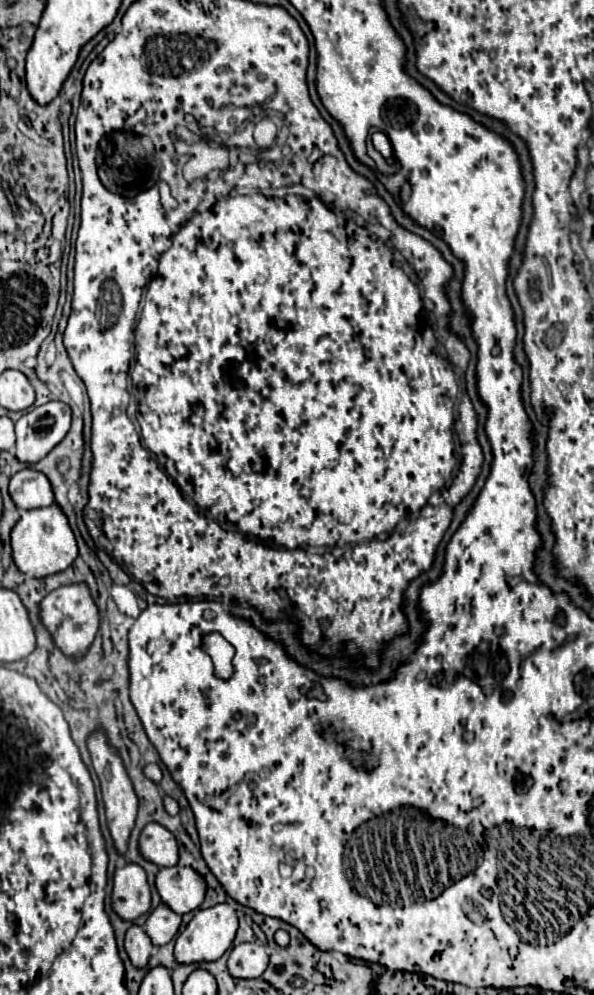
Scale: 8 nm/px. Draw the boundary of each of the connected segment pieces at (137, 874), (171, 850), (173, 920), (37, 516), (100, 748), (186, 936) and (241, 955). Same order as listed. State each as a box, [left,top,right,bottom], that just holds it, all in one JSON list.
[[112,863,150,921],[138,823,178,867],[144,905,180,945],[10,505,78,579],[88,731,138,855],[174,903,238,965],[228,943,268,979]]

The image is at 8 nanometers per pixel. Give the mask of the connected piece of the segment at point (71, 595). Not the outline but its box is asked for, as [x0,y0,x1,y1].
[40,583,98,659]

